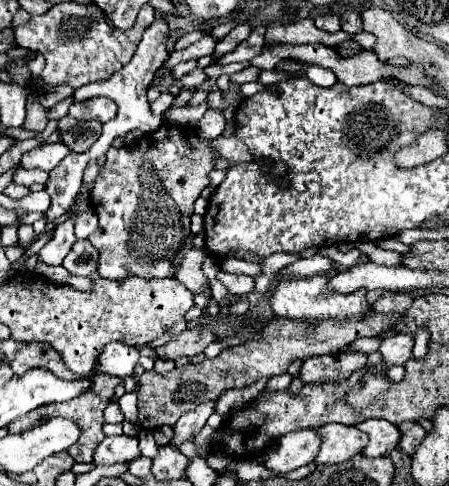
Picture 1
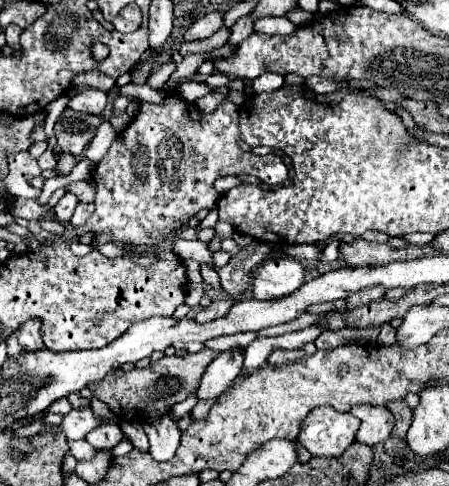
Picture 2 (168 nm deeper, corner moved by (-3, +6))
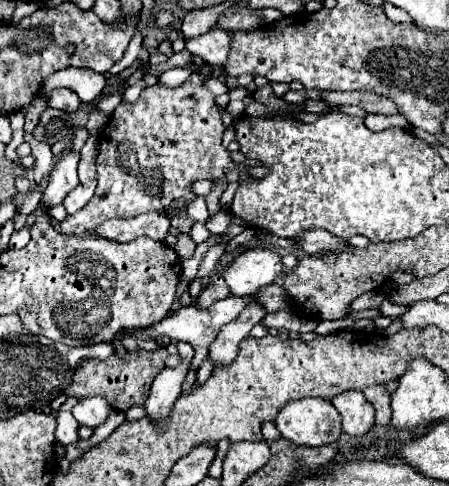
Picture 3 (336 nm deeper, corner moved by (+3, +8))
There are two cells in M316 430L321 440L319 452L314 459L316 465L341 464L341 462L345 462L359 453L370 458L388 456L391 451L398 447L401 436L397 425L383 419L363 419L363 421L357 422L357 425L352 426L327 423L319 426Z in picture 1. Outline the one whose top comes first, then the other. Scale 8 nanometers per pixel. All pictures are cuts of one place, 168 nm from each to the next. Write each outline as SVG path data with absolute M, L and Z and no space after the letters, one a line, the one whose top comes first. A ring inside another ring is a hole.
M363 419L357 422L357 428L368 437L367 445L362 453L370 458L388 456L398 447L401 436L397 425L383 419Z
M327 423L316 430L321 440L319 452L314 459L316 465L341 464L355 454L362 453L368 442L367 435L357 425Z

